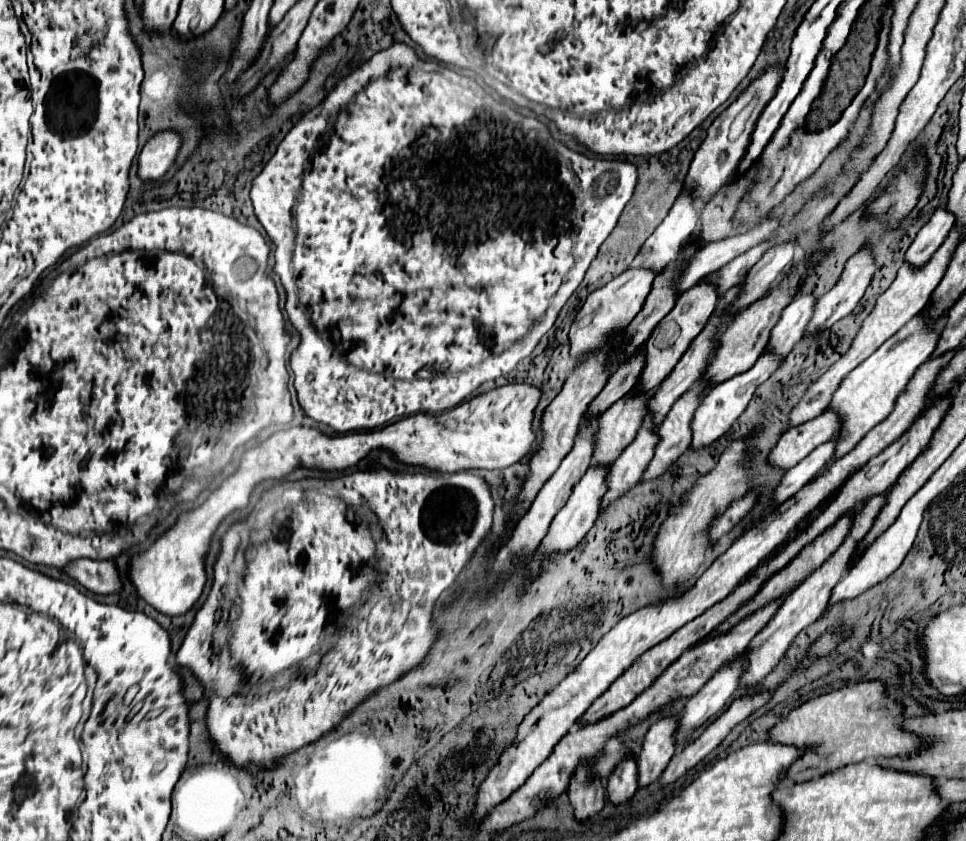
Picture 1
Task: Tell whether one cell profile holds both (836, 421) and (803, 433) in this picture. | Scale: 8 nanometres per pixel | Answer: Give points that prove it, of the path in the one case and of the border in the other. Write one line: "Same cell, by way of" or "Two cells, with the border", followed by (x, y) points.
Same cell, by way of (819, 424)

